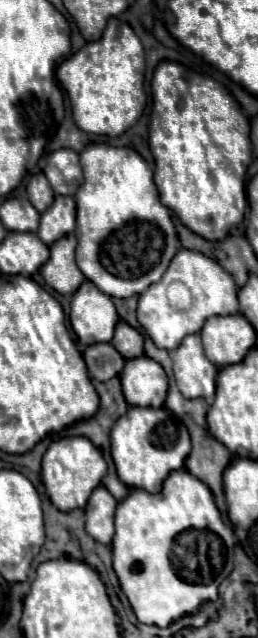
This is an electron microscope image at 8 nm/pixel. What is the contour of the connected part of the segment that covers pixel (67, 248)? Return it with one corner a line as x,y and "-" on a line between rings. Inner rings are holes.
74,234
64,236
62,240
50,246
50,260
40,268
46,284
58,294
74,294
80,284
86,280
80,268
76,266
76,238

